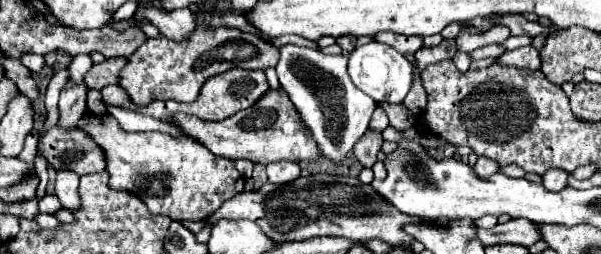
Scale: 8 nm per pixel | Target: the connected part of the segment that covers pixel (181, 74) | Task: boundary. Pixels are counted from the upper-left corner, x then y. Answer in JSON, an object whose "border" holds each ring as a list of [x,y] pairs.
{"border":[[[195,20],[195,30],[189,38],[175,42],[165,36],[159,38],[149,38],[137,52],[131,54],[127,60],[125,68],[121,70],[119,86],[133,98],[131,102],[137,106],[147,106],[153,100],[177,100],[177,102],[193,102],[199,96],[199,90],[203,82],[215,74],[221,74],[229,68],[251,68],[251,70],[265,70],[269,66],[277,64],[277,46],[271,46],[263,38],[241,32],[237,28],[227,28],[227,26],[205,26],[203,22]]]}

